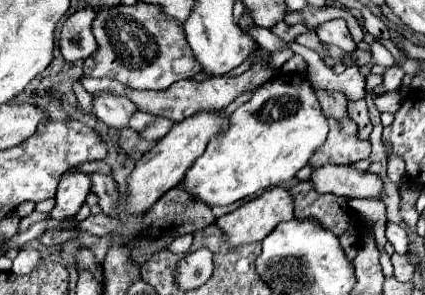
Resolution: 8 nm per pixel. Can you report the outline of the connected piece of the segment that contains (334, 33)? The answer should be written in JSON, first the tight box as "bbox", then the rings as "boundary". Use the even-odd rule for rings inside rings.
{"bbox":[314,19,356,53],"boundary":[[[342,19],[338,21],[326,21],[322,23],[322,27],[318,27],[318,31],[314,31],[318,35],[318,39],[322,43],[332,43],[332,45],[338,45],[340,49],[344,49],[346,53],[354,51],[356,49],[356,43],[354,39],[350,39],[350,33],[348,33],[348,27]]]}

